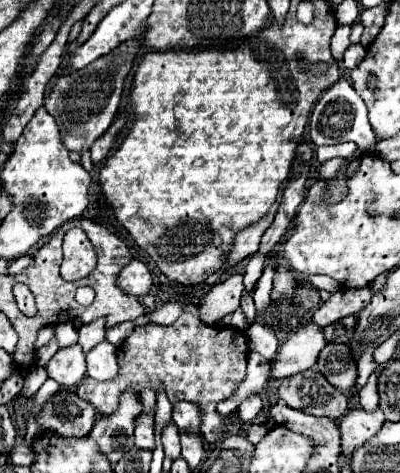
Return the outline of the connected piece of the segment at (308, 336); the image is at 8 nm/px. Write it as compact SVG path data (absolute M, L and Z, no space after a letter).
M315 323L299 327L281 347L271 369L273 379L283 379L289 373L301 373L317 363L319 353L327 345L323 329Z

